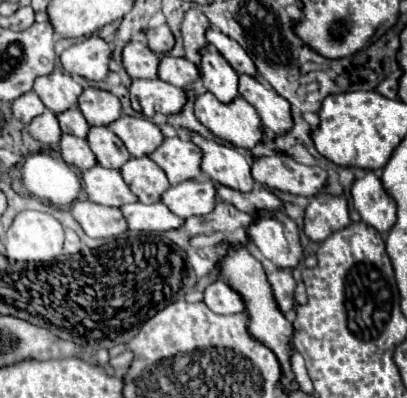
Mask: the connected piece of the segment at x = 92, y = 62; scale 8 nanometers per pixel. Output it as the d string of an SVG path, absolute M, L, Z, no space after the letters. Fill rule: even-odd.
M90 36L82 42L76 42L74 46L66 48L60 54L60 62L68 74L78 74L78 76L88 78L88 80L106 80L110 74L110 58L112 58L110 44L98 36Z

